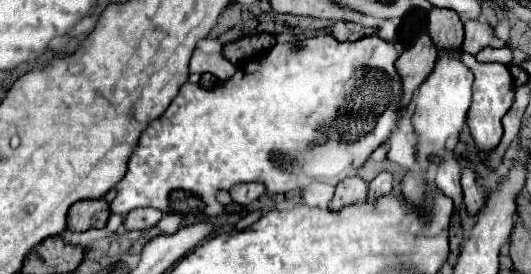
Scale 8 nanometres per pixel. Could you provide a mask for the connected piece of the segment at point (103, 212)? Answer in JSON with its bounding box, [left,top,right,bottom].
[68,198,110,232]

